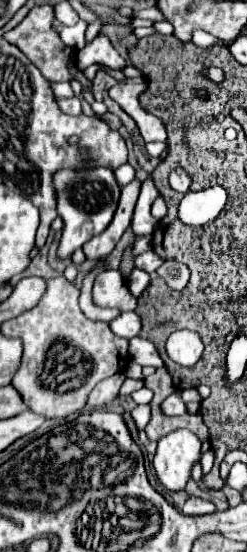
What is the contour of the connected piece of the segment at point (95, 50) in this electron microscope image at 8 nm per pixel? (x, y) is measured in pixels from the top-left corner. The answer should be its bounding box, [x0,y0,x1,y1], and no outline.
[77,36,127,70]

